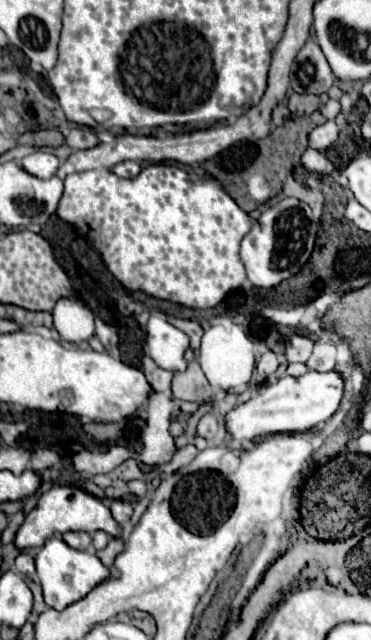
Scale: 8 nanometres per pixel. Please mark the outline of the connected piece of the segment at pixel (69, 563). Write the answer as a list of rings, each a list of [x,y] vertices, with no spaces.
[[[62,538],[46,540],[46,544],[34,556],[34,562],[36,562],[36,574],[42,586],[44,602],[48,608],[56,608],[56,610],[62,610],[68,604],[84,598],[94,588],[94,584],[100,584],[106,578],[110,578],[110,570],[104,564],[100,564],[98,556],[90,552],[74,550]]]

